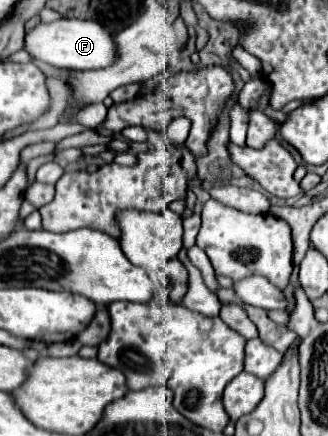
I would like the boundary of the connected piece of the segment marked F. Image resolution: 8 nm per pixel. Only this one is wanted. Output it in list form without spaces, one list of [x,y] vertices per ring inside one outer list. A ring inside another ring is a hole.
[[[61,18],[55,22],[41,22],[25,34],[23,46],[35,60],[51,64],[55,68],[71,68],[71,70],[95,70],[113,64],[115,44],[113,36],[101,28],[101,24],[93,20],[77,20],[77,18]]]

